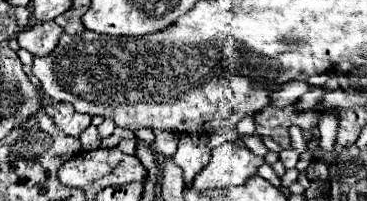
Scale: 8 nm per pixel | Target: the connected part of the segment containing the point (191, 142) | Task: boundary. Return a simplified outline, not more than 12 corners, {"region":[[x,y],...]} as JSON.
{"region":[[179,135],[185,185],[209,163],[207,135]]}

